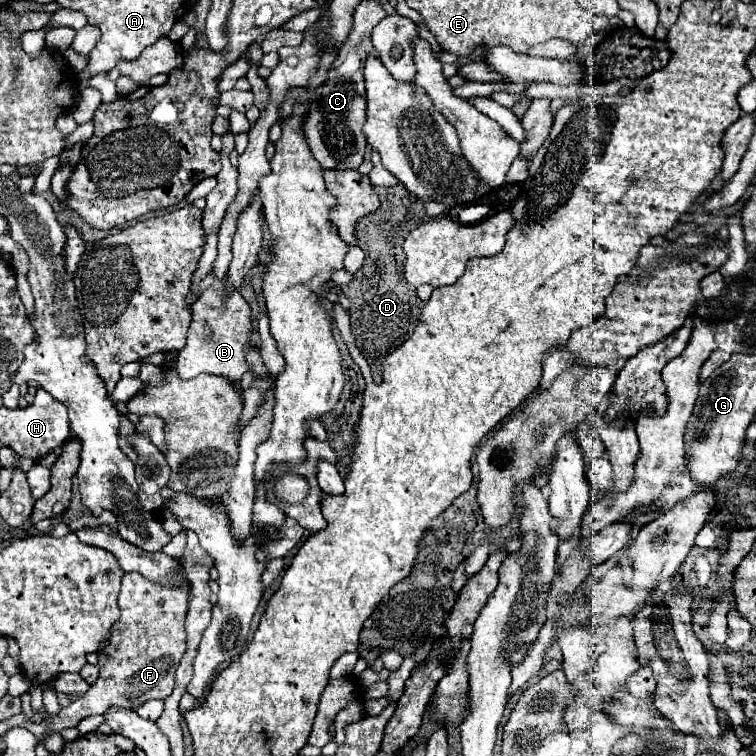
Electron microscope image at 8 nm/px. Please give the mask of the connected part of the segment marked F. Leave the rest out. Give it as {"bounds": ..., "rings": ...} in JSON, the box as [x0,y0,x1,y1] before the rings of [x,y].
{"bounds":[37,573,189,743],"rings":[[[125,573],[123,587],[119,593],[119,609],[121,609],[121,621],[117,623],[115,631],[115,643],[111,641],[109,651],[99,653],[99,679],[97,683],[81,695],[77,701],[73,701],[69,707],[63,707],[59,715],[47,719],[47,731],[45,735],[37,737],[37,743],[45,743],[45,739],[51,733],[61,733],[63,729],[77,727],[79,721],[91,717],[91,715],[105,715],[111,707],[121,709],[137,709],[149,699],[165,699],[171,695],[171,689],[175,687],[175,669],[185,653],[185,617],[187,617],[187,605],[189,605],[189,593],[187,589],[171,589],[171,585],[153,585],[153,581],[147,581],[139,573]]]}

